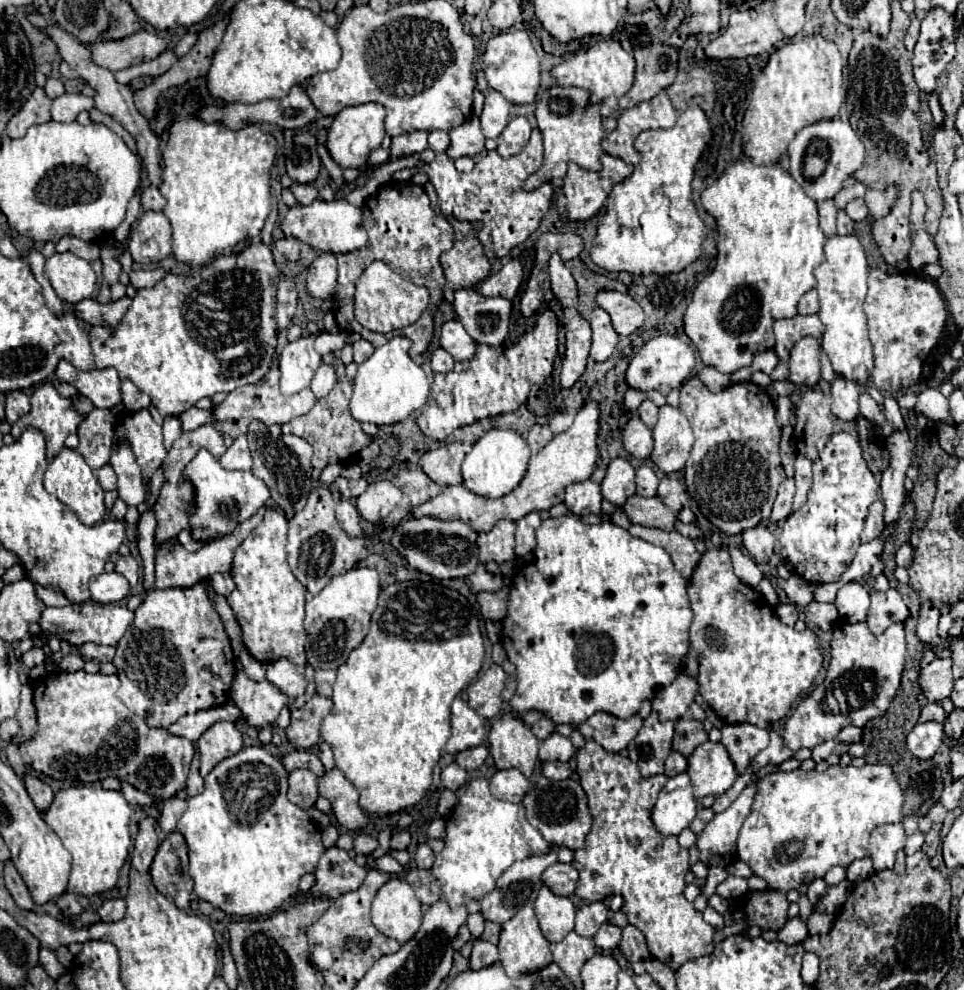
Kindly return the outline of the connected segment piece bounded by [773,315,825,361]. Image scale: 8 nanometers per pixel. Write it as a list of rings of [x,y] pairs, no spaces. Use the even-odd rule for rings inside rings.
[[[795,315],[791,319],[779,319],[775,321],[775,347],[773,351],[781,361],[789,359],[789,353],[793,345],[811,335],[821,337],[825,331],[825,325],[821,323],[819,315]]]

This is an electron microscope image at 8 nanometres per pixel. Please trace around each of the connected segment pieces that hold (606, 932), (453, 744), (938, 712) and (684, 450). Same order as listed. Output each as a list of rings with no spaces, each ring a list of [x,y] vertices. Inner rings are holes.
[[[603,923],[599,927],[599,931],[595,933],[593,941],[595,941],[595,947],[597,947],[599,953],[611,953],[621,943],[621,929],[613,927],[609,923]]]
[[[457,697],[451,705],[451,737],[445,751],[455,755],[459,751],[481,745],[485,737],[485,719],[477,715],[465,699]]]
[[[927,703],[927,705],[923,707],[923,711],[921,711],[921,717],[919,717],[921,723],[925,723],[925,721],[945,723],[945,719],[947,719],[947,715],[945,715],[945,711],[941,709],[939,703]]]
[[[663,405],[659,409],[659,421],[653,427],[653,439],[655,449],[651,461],[663,473],[681,471],[693,447],[693,429],[689,419],[677,407]]]

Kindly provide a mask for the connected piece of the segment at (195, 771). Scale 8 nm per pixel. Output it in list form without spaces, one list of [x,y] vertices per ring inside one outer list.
[[[195,755],[193,757],[193,763],[191,763],[191,771],[189,771],[189,777],[187,777],[187,797],[193,797],[197,793],[203,791],[203,777],[199,775],[199,757]]]

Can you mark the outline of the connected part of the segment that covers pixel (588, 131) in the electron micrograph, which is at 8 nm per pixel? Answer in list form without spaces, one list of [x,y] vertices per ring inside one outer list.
[[[551,87],[547,89],[535,109],[537,117],[537,129],[543,135],[543,145],[545,145],[545,163],[543,167],[533,173],[523,189],[533,191],[539,185],[551,181],[551,179],[561,179],[567,173],[567,163],[575,161],[579,167],[589,169],[589,171],[599,171],[601,163],[601,139],[605,137],[605,131],[601,127],[601,115],[599,115],[599,105],[589,105],[589,91],[587,89],[577,89],[577,87]]]

